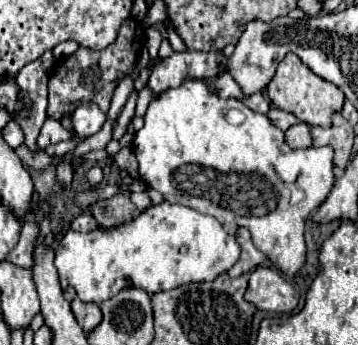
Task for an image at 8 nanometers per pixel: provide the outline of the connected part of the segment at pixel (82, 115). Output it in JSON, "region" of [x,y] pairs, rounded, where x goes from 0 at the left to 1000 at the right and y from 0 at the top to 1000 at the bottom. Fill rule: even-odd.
{"region":[[[257,296],[246,301],[229,301],[207,319],[201,330],[201,365],[207,365],[207,383],[223,394],[223,400],[251,400],[263,394],[285,359],[296,348],[296,330]]]}

